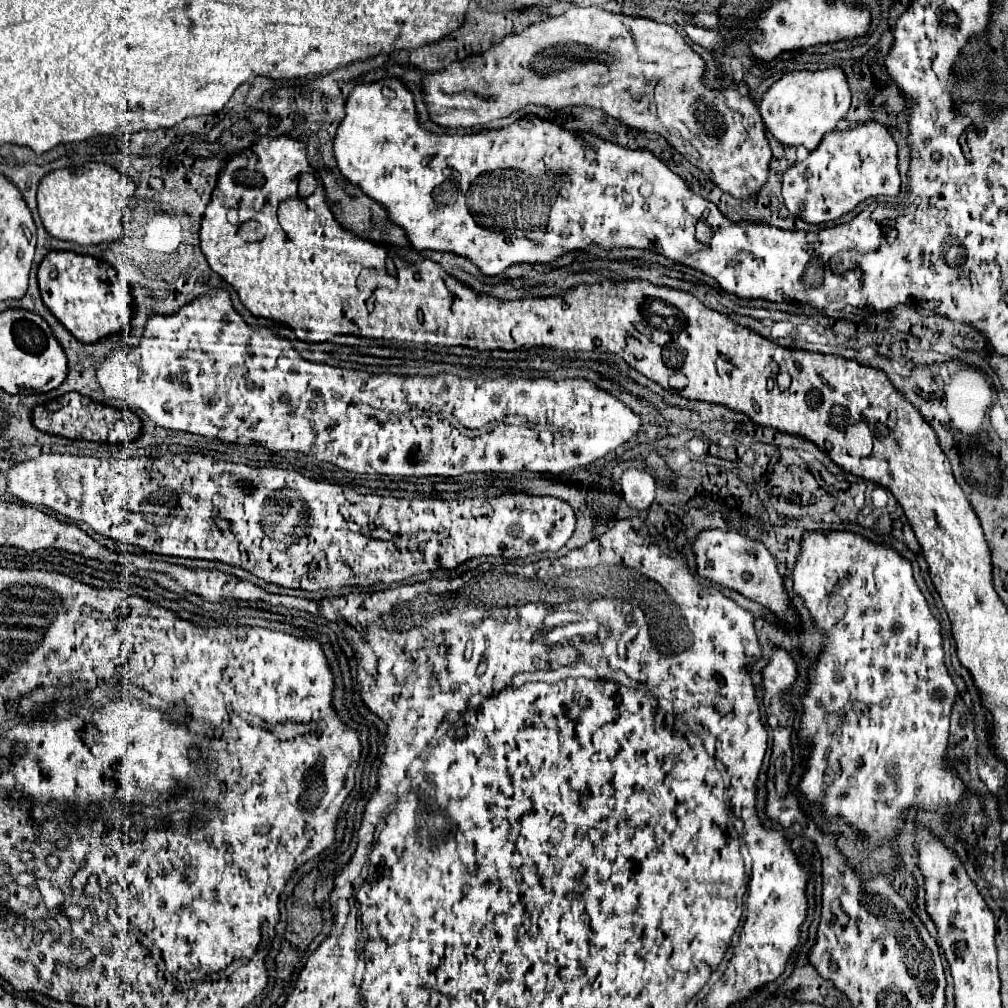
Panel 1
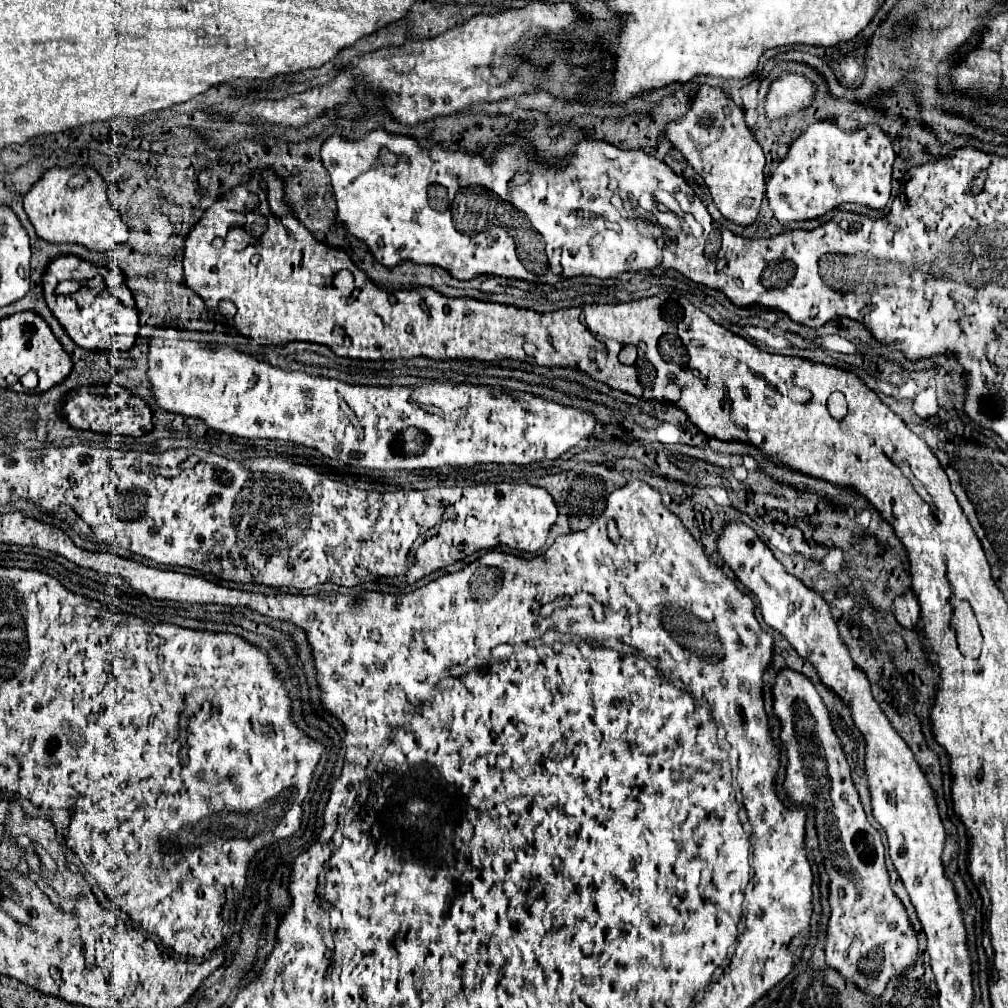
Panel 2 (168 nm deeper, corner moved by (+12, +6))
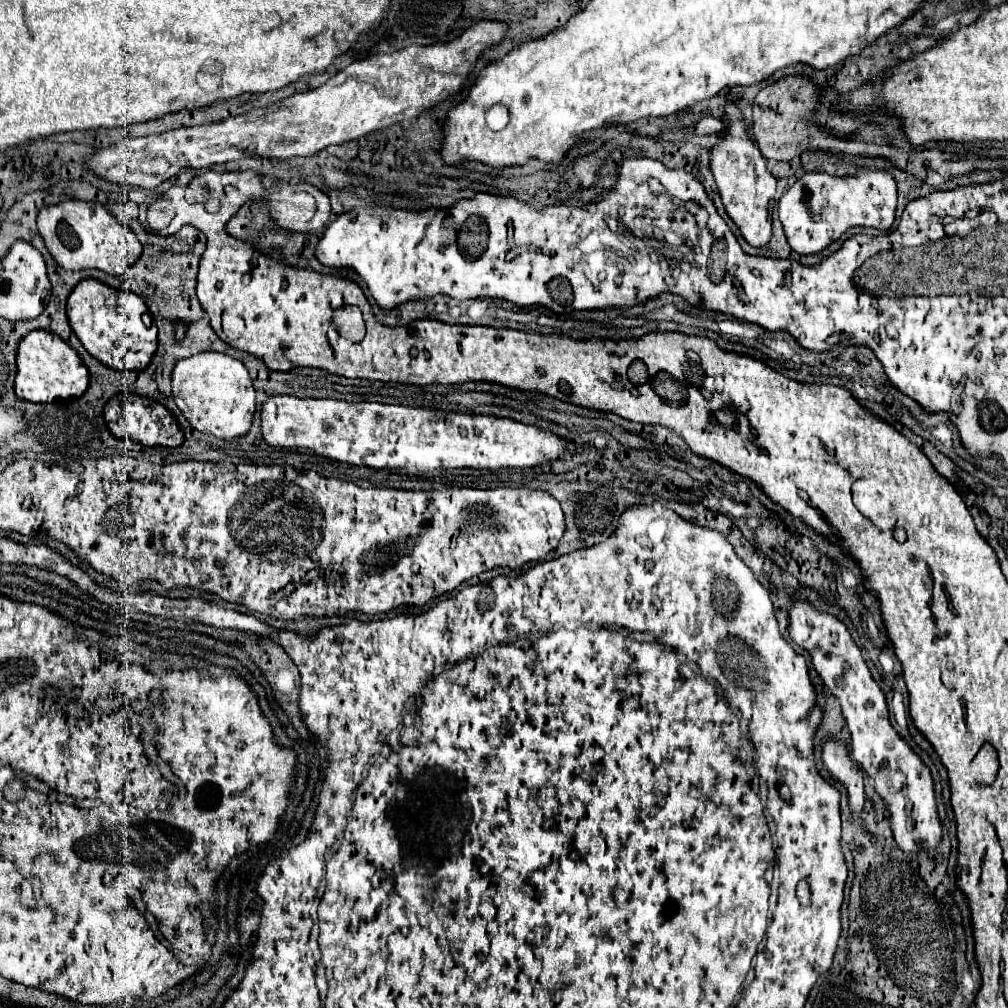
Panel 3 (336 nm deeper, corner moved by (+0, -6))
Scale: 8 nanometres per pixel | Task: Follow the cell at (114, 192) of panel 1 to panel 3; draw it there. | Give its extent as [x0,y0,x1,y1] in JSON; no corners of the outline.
[38,198,142,276]

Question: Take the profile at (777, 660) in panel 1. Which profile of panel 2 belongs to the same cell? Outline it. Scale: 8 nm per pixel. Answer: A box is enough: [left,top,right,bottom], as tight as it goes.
[774,668,916,994]

